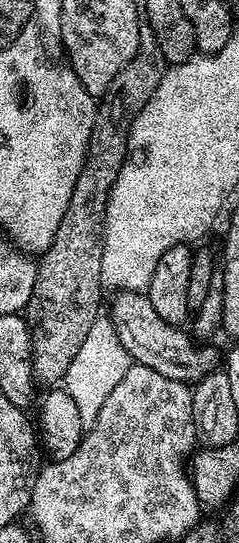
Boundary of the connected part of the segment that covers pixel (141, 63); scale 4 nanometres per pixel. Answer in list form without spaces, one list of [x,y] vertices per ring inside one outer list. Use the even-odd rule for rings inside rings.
[[[146,20],[140,21],[137,52],[133,60],[117,72],[117,80],[113,80],[103,97],[98,99],[86,163],[81,176],[77,176],[77,184],[73,184],[73,196],[69,208],[65,208],[65,216],[61,216],[57,236],[53,236],[53,244],[43,251],[38,263],[33,297],[29,300],[25,317],[31,325],[33,368],[40,383],[59,384],[64,381],[69,364],[73,364],[73,356],[77,356],[93,320],[101,317],[99,305],[105,295],[101,281],[101,256],[107,193],[113,188],[126,159],[127,137],[133,120],[141,108],[145,108],[149,96],[153,96],[161,76],[168,69],[169,64],[161,56],[161,48],[157,48],[157,36],[153,36],[151,25]]]

